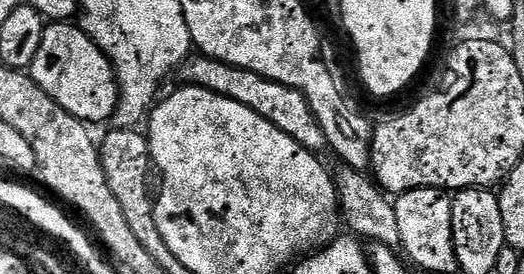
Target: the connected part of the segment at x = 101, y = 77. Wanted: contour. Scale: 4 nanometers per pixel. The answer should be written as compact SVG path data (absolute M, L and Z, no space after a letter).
M74 24L47 25L32 67L33 80L49 98L60 104L60 108L80 121L109 123L120 101L120 85L113 65L85 30L70 25Z

